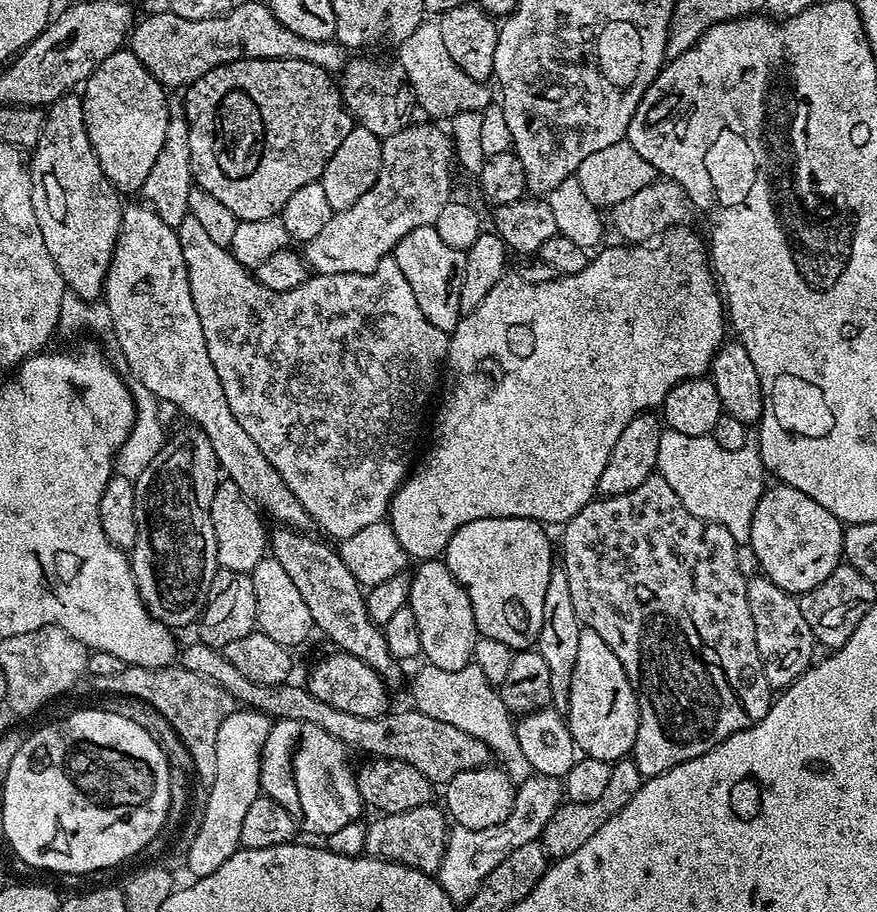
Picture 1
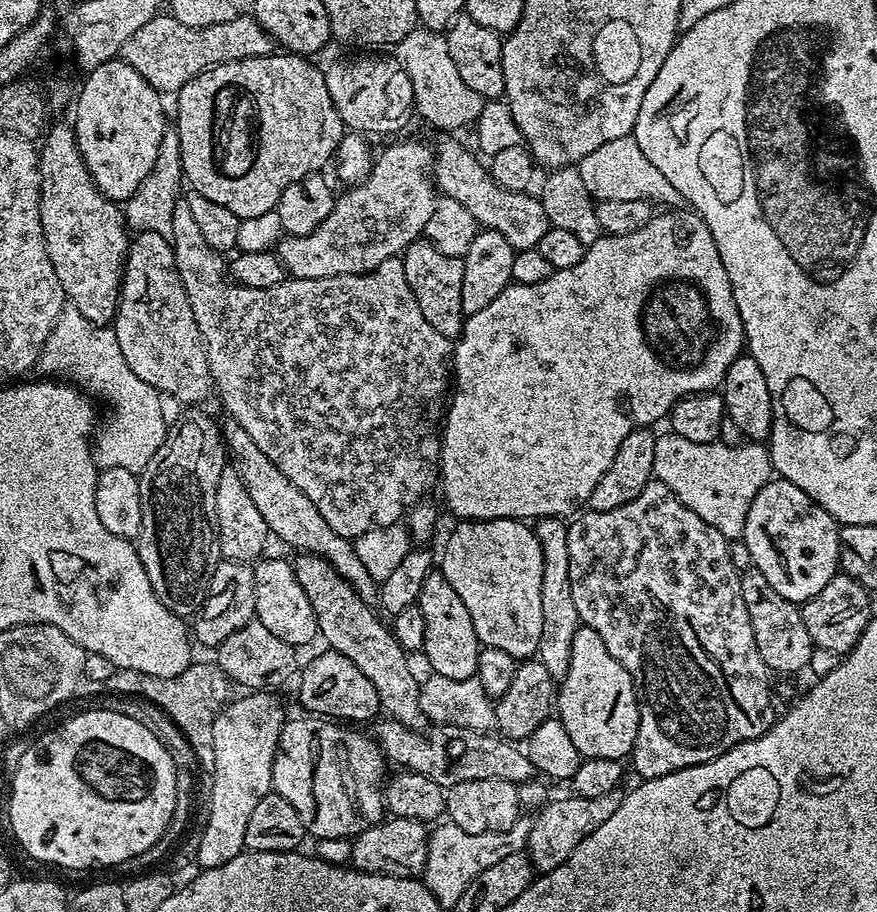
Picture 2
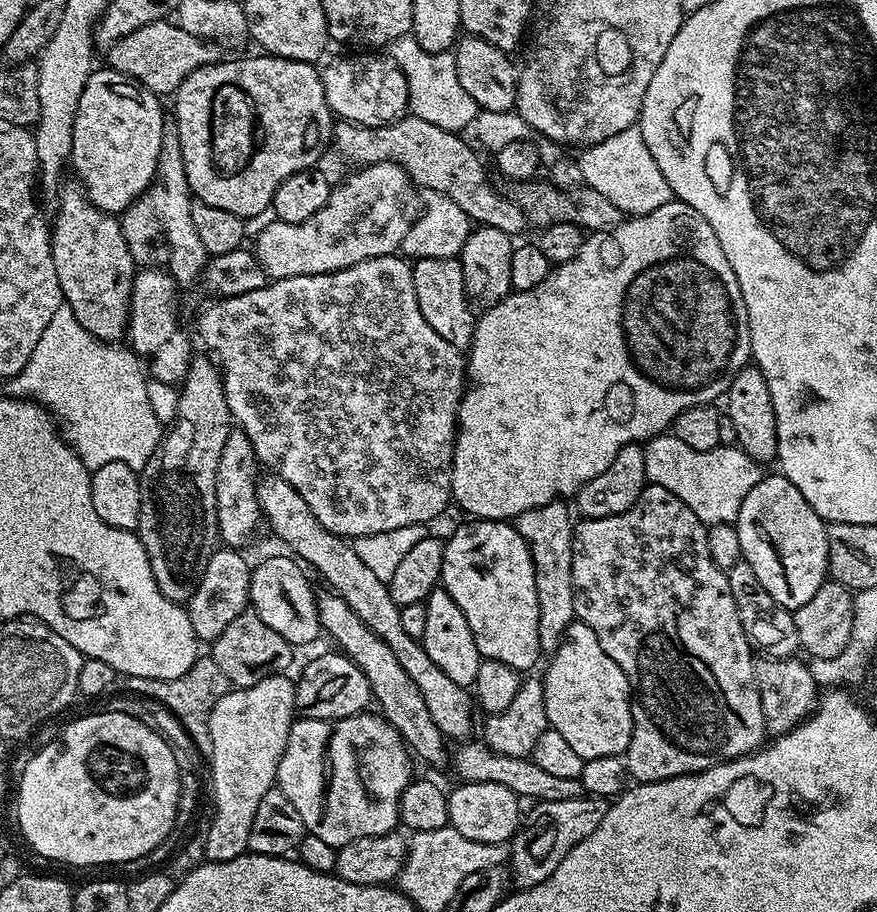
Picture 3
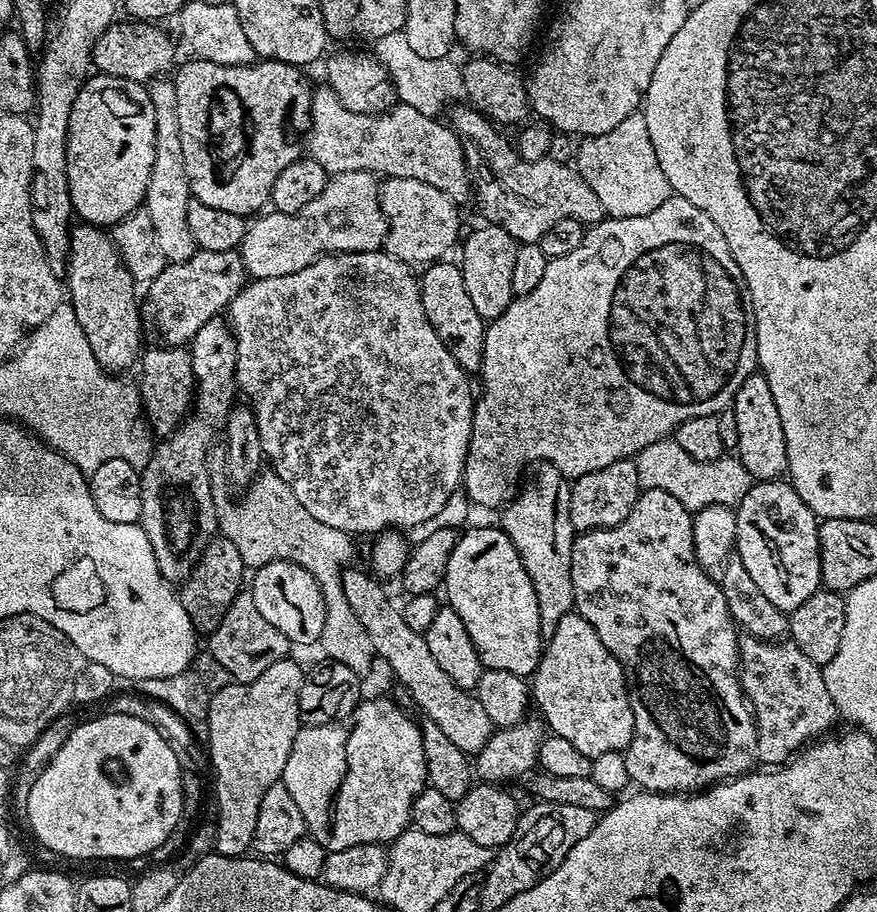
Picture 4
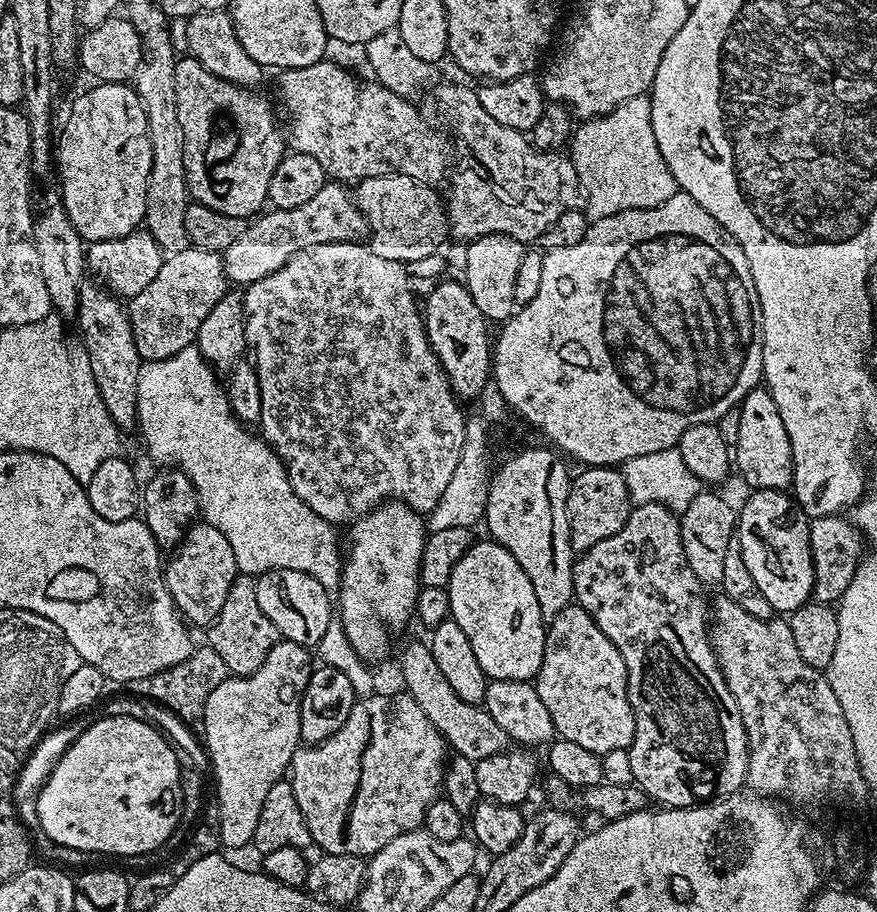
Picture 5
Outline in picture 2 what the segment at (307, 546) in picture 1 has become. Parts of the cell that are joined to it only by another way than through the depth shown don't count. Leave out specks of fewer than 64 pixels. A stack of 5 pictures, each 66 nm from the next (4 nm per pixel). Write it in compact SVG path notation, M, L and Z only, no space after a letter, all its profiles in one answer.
M300 554L291 561L298 583L310 598L310 606L314 609L316 631L319 639L325 640L327 647L333 652L342 654L342 658L350 658L366 678L378 690L378 698L383 715L394 722L402 722L402 726L424 730L430 721L422 710L419 702L421 681L416 680L412 668L408 665L409 653L394 638L391 627L384 624L372 613L373 605L363 600L350 586L348 580L343 580L320 556Z

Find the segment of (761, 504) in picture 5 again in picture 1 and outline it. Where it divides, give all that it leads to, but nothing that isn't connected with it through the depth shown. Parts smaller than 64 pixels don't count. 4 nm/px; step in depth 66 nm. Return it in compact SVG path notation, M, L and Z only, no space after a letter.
M781 483L775 487L760 495L752 519L750 545L763 575L769 576L783 592L803 594L826 582L842 563L845 525L826 506L802 494L802 490Z

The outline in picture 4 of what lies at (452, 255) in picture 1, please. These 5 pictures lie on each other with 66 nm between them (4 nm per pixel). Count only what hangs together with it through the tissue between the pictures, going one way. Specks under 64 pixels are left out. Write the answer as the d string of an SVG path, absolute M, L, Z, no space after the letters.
M433 262L423 269L419 277L422 310L426 310L426 318L430 318L430 326L442 338L444 345L454 354L458 366L462 366L469 374L480 371L480 363L484 357L484 330L486 321L474 310L474 302L470 302L470 294L466 294L466 282L460 273L459 263Z

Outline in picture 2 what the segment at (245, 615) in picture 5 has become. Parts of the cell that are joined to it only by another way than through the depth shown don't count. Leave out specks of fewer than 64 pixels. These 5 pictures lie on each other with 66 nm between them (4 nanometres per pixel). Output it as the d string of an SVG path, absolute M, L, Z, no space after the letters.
M253 618L249 624L242 626L242 630L234 630L234 634L230 634L230 638L226 638L226 642L222 642L214 650L215 663L228 677L233 685L241 684L244 690L276 690L279 684L284 684L288 679L295 677L298 672L298 664L296 668L296 652L297 649L293 645L282 642L282 638L270 634L270 630L266 630L266 626L262 626L262 622Z

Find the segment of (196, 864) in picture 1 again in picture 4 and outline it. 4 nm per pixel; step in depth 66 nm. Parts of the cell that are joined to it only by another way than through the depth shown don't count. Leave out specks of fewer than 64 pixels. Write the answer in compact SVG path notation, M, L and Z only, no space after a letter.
M294 660L274 662L249 684L229 682L210 702L206 747L216 771L216 804L220 807L214 817L217 856L243 856L251 849L262 797L270 786L281 783L290 746L302 727L298 698L306 672Z

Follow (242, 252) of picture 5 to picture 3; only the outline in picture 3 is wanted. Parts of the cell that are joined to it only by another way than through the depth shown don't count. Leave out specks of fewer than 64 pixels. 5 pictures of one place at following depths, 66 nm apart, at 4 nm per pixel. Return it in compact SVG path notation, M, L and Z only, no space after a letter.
M366 164L359 170L352 170L341 184L337 183L333 187L328 204L322 206L318 214L306 218L306 222L301 224L276 220L267 226L266 230L258 233L254 237L254 251L258 262L264 267L268 277L281 280L337 272L363 260L393 255L403 245L404 236L408 232L410 215L408 216L407 210L404 209L404 195L407 194L408 188L410 189L408 175L398 164Z

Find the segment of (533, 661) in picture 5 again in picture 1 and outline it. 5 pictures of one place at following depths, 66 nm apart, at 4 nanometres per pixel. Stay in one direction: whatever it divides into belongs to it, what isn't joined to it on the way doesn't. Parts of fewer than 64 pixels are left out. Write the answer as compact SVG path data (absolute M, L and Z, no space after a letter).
M482 518L466 522L450 538L442 556L466 590L480 636L506 642L513 650L535 645L544 625L542 606L554 567L545 525L526 518Z

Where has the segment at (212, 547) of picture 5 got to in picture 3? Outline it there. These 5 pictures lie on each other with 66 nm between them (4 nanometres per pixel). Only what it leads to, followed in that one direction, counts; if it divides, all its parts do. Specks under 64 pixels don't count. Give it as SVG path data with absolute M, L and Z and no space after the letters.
M220 546L213 552L210 562L206 562L206 570L188 600L186 611L190 618L190 626L194 626L197 641L211 642L218 639L222 630L238 618L250 604L250 582L252 568L244 561L243 551L235 547Z

